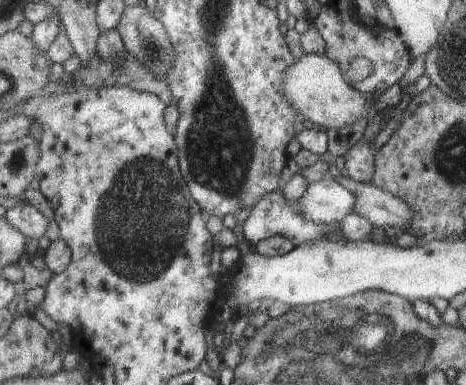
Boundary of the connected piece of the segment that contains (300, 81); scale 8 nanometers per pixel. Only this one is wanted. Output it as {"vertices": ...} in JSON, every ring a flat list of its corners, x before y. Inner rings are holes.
{"vertices":[[304,54,302,58,295,59,284,72,282,94,297,113,318,124,322,130,339,130,366,116,367,100,363,93,355,90,344,79,340,66,324,55]]}

